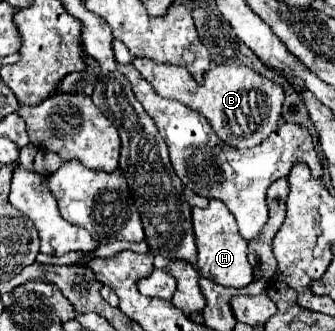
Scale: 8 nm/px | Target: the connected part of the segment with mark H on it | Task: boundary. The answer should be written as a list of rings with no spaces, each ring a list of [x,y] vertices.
[[[211,200],[207,208],[193,208],[193,232],[199,248],[199,272],[205,278],[231,288],[245,288],[253,282],[253,268],[247,262],[247,242],[237,230],[235,216],[221,200]]]

